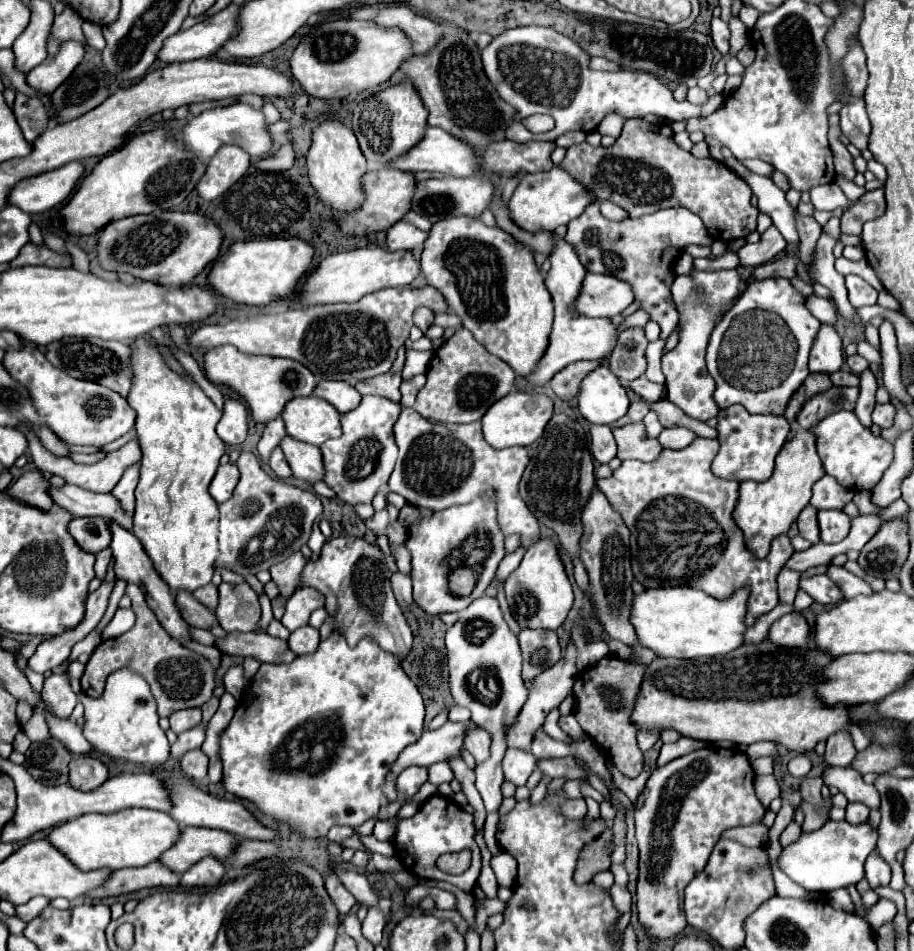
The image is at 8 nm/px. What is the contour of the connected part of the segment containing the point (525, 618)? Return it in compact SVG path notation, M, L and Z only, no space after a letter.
M541 538L525 552L519 568L505 580L505 594L511 614L521 628L557 630L565 622L573 606L573 588L557 554L557 546L551 540Z

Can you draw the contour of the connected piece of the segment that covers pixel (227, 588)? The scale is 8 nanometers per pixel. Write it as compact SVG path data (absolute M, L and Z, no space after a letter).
M221 584L217 622L225 632L253 632L261 618L261 606L249 584Z

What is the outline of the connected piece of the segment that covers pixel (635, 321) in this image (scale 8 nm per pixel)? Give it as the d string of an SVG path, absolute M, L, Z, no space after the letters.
M637 310L635 314L631 314L631 316L627 316L625 318L625 322L619 326L619 330L623 330L623 328L627 328L627 324L631 324L631 326L645 326L649 322L649 314L645 312L645 310Z

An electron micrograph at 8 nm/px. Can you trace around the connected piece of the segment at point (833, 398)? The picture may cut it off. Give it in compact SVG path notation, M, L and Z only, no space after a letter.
M833 386L827 392L813 396L797 416L801 428L813 428L825 416L835 414L839 410L853 410L859 396L859 388L839 388Z

